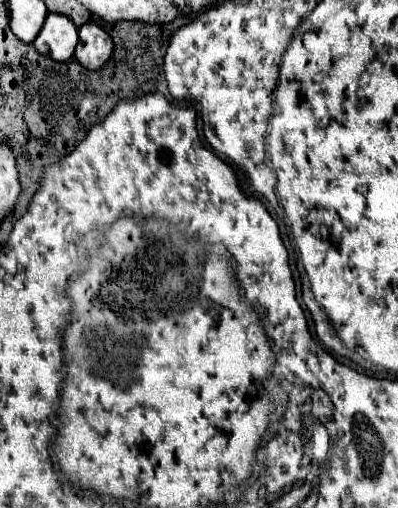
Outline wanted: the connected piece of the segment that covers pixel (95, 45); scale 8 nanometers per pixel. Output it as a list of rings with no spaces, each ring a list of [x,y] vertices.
[[[85,23],[79,29],[79,43],[75,49],[75,59],[87,69],[97,69],[109,59],[113,51],[113,39],[95,23]]]

